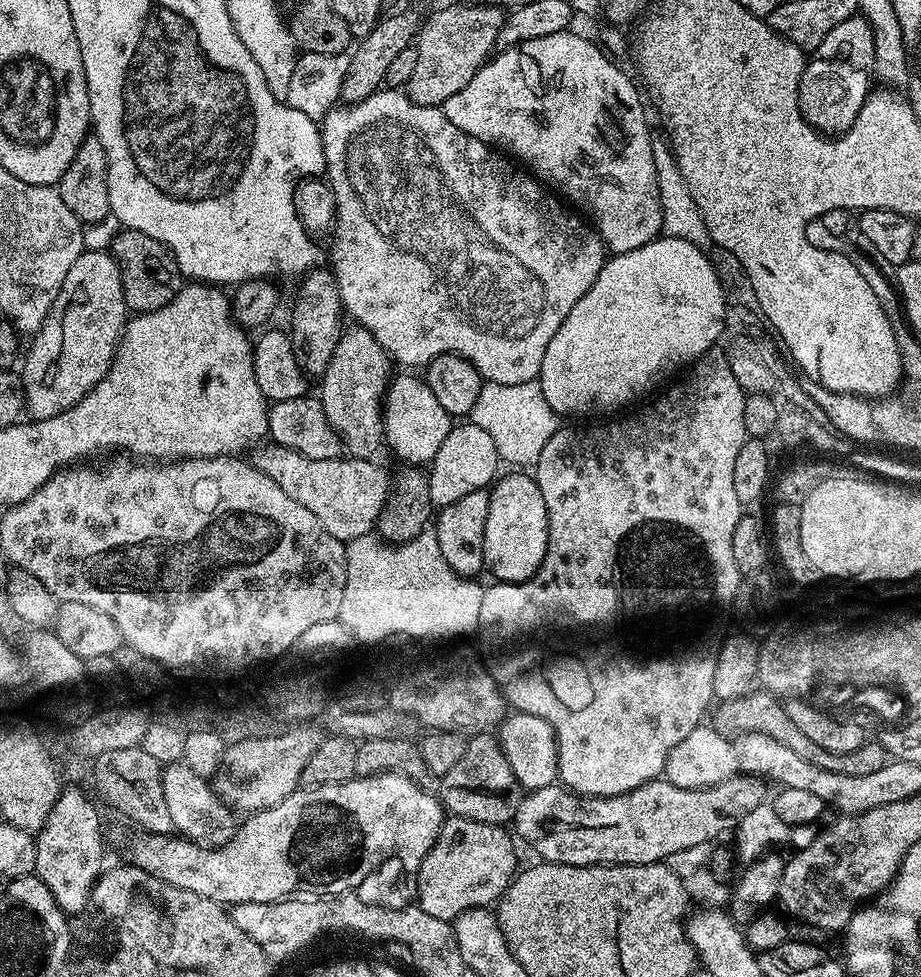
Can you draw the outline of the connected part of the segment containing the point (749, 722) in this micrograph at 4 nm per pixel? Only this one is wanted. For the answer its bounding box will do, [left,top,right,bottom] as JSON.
[711,690,890,778]

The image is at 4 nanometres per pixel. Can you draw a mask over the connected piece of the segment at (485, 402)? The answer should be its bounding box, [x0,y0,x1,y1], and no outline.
[470,380,558,466]

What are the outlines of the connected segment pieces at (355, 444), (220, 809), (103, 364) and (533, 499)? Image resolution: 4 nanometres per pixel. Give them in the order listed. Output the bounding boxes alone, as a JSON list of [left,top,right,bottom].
[[318,326,390,459],[161,762,238,848],[22,250,130,420],[484,470,548,584]]

